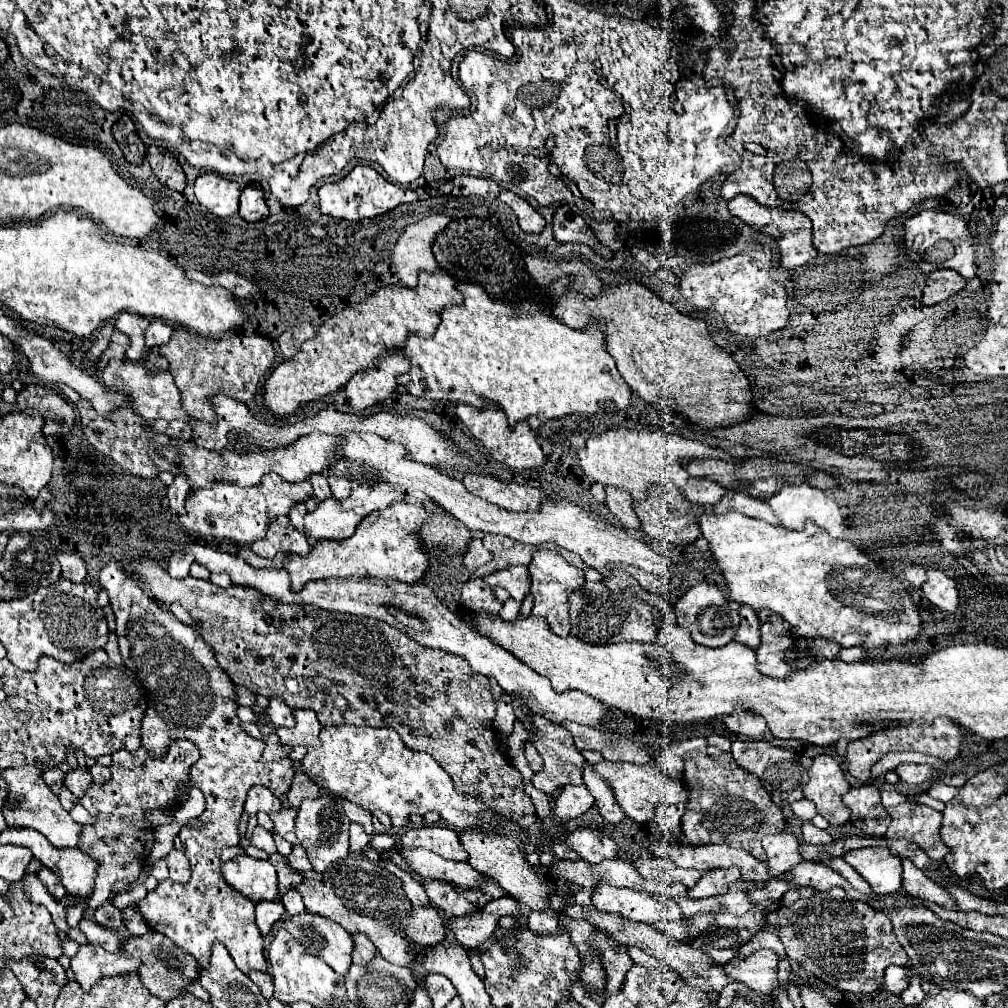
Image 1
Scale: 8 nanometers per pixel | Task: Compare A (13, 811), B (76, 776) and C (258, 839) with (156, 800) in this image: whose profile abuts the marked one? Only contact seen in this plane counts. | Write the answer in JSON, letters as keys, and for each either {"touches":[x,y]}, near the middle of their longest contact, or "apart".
{"A":{"touches":[79,837]},"B":{"touches":[86,790]},"C":"apart"}

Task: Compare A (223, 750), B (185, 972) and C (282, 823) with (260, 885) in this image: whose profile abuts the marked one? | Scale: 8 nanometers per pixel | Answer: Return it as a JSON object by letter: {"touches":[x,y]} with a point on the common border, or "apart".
{"A":{"touches":[232,887]},"B":"apart","C":"apart"}

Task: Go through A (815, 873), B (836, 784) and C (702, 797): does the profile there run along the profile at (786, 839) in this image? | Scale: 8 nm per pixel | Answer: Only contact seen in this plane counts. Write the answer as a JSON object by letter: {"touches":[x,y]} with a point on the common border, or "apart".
{"A":{"touches":[794,866]},"B":"apart","C":{"touches":[762,844]}}

